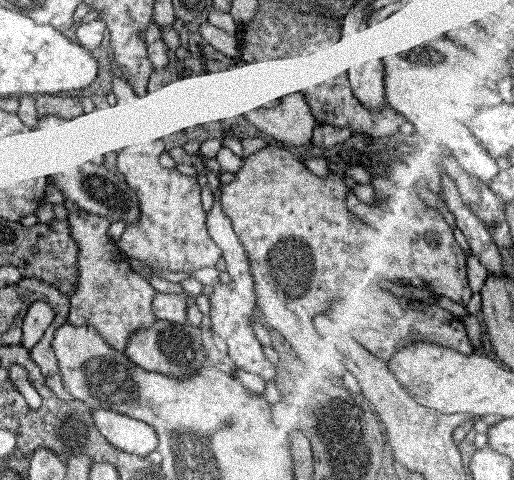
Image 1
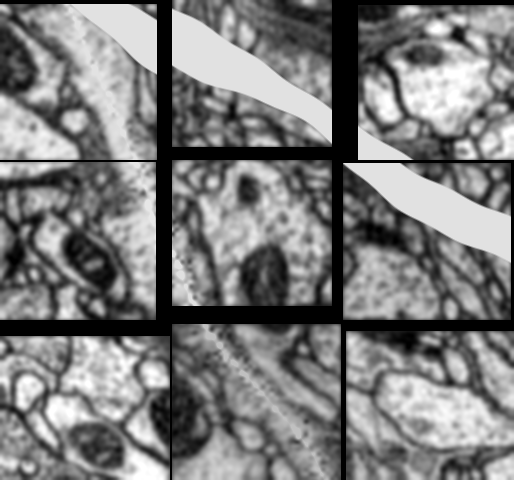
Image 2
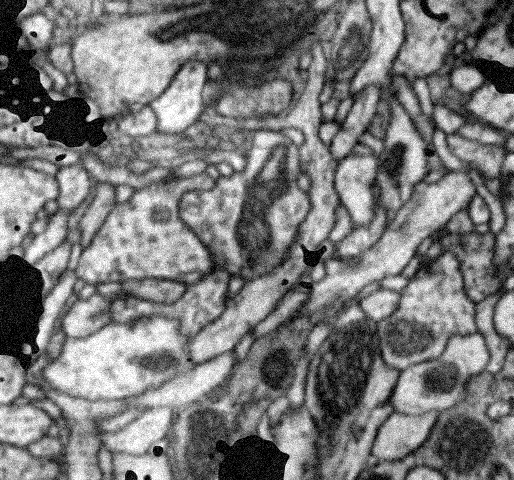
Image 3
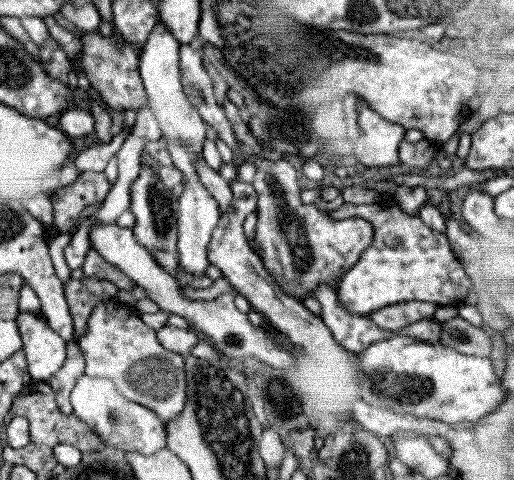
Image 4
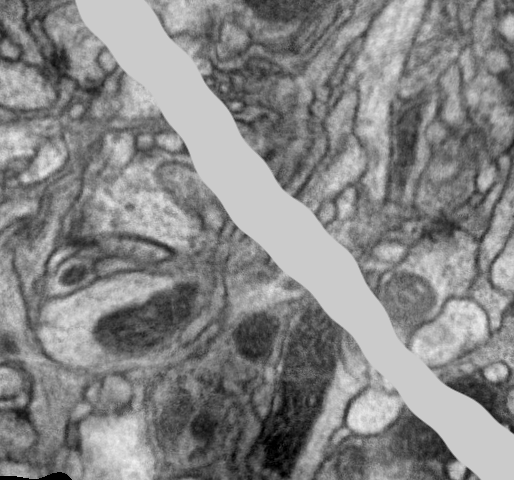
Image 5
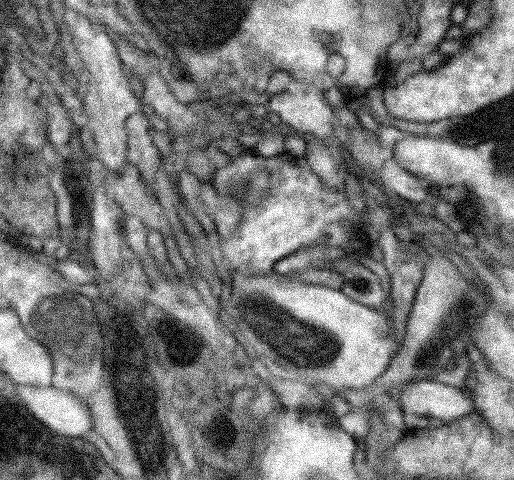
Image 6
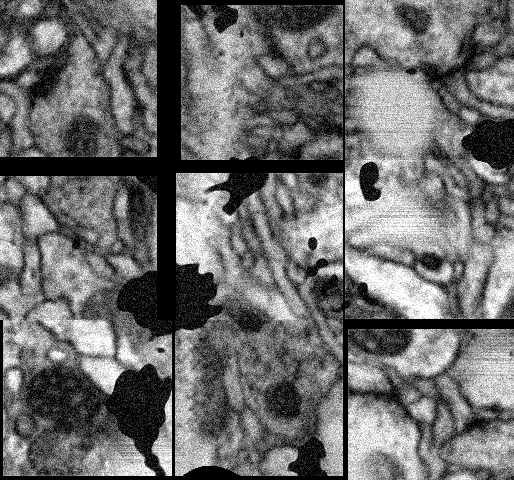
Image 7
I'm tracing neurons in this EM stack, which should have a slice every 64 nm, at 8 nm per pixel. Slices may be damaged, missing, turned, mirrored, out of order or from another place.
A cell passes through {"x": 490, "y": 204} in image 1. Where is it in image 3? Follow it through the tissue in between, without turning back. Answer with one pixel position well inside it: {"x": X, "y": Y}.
{"x": 57, "y": 226}

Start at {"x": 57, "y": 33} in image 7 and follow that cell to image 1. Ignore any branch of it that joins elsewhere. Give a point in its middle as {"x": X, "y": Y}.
{"x": 91, "y": 35}

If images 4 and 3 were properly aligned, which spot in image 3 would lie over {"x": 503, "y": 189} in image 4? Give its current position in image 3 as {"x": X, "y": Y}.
{"x": 48, "y": 170}

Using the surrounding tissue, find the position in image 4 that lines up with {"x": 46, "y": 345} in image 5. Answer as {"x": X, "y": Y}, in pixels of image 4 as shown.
{"x": 484, "y": 405}

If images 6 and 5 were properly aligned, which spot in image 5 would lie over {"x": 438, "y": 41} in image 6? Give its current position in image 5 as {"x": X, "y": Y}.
{"x": 4, "y": 32}

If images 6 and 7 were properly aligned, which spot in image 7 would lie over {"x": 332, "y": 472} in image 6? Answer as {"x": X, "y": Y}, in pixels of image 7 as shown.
{"x": 396, "y": 458}

